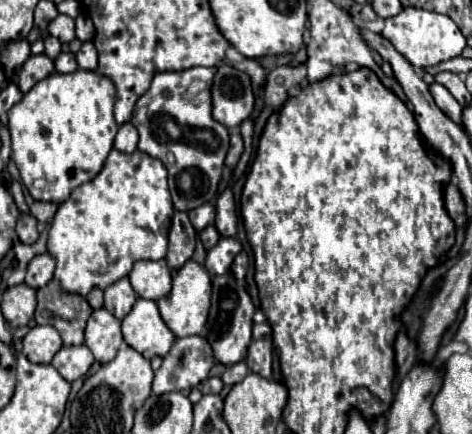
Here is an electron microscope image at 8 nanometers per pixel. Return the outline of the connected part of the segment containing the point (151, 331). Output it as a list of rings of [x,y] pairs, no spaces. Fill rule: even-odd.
[[[138,299],[132,311],[122,319],[122,335],[124,335],[124,341],[130,347],[134,347],[138,353],[142,353],[146,359],[152,359],[154,355],[164,357],[176,339],[174,333],[168,329],[168,325],[162,321],[156,301],[148,301],[148,299]]]

